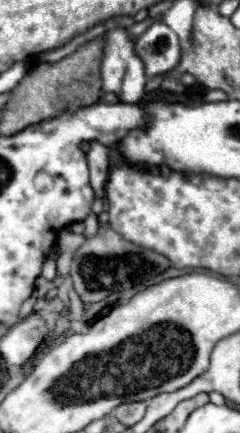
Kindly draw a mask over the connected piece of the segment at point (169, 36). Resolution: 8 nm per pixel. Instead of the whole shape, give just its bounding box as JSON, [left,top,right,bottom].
[134,21,180,77]

